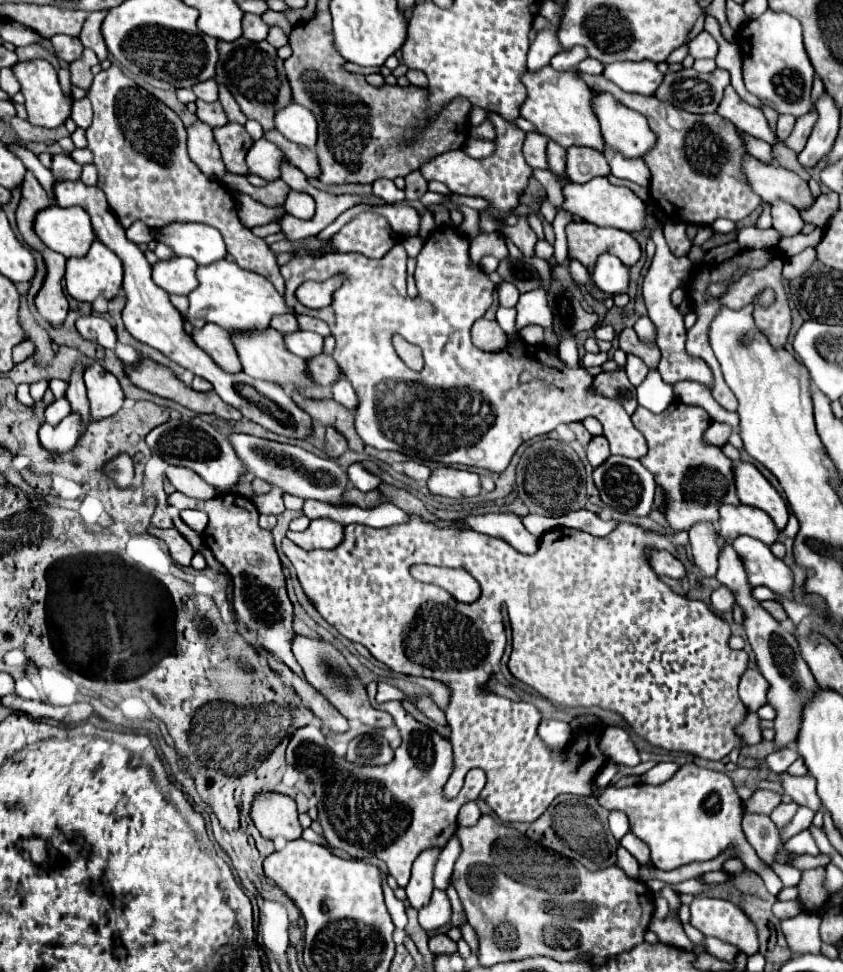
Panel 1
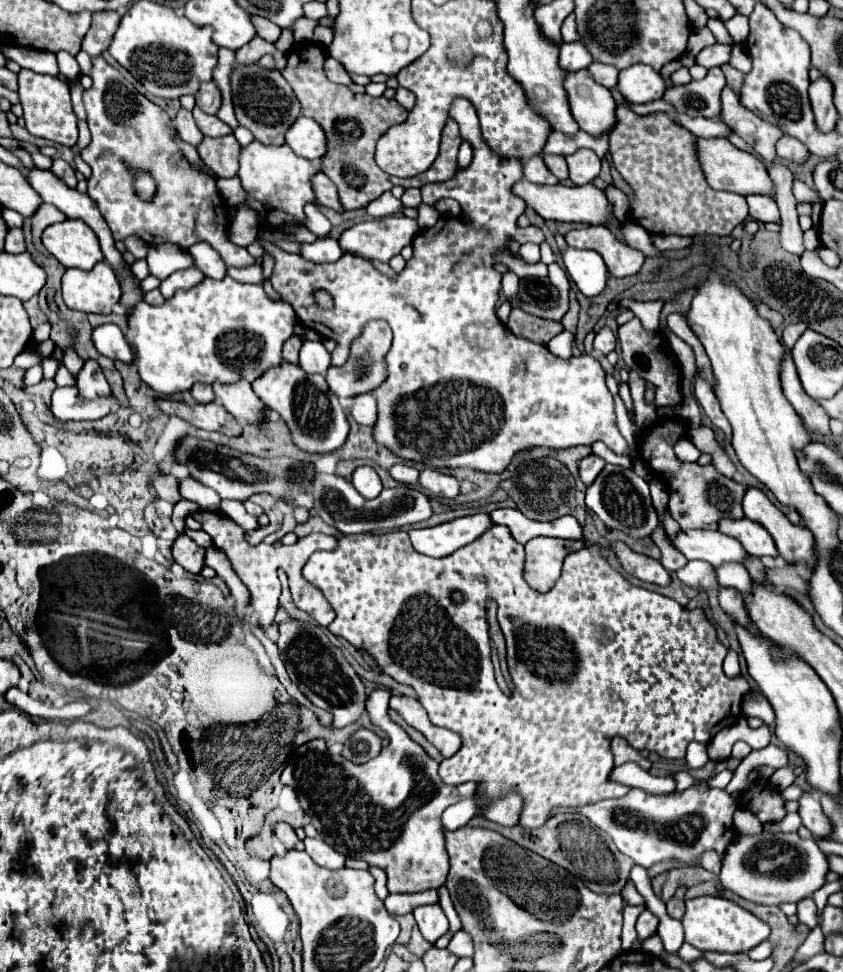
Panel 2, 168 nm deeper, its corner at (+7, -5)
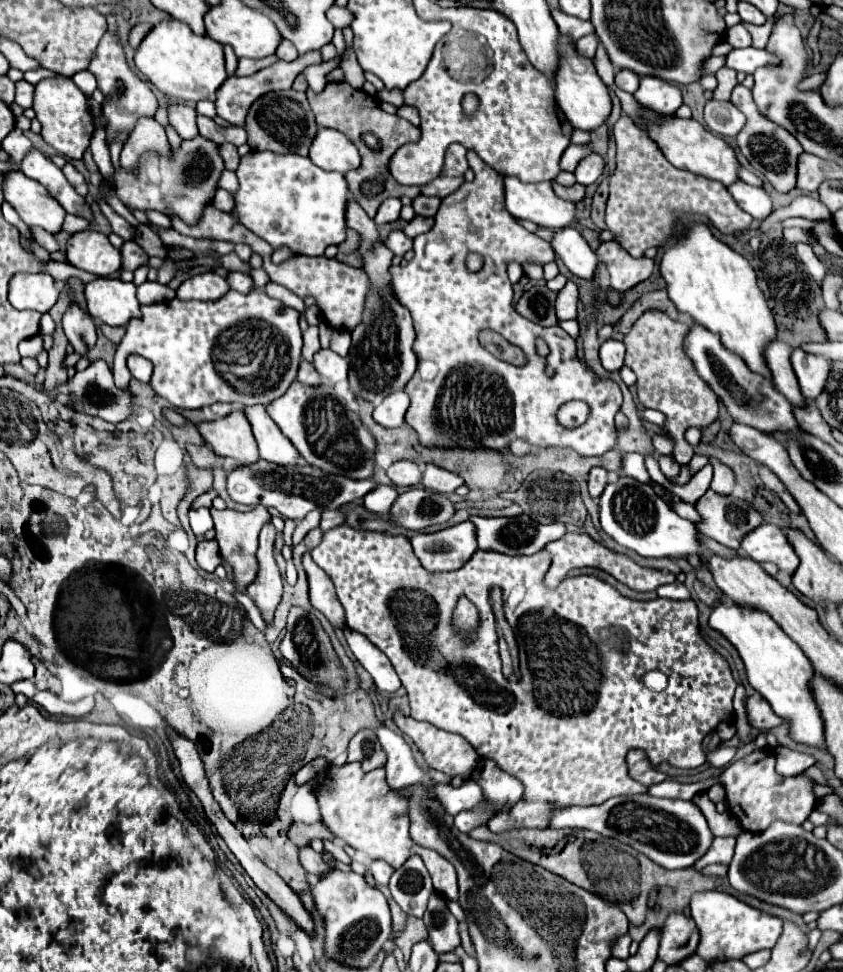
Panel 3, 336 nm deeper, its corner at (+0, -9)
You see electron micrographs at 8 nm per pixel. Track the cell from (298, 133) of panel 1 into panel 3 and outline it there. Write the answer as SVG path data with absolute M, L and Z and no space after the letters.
M320 127L312 145L308 157L314 165L326 169L326 171L340 171L346 173L350 169L356 169L360 165L358 149L350 143L350 139L334 129Z

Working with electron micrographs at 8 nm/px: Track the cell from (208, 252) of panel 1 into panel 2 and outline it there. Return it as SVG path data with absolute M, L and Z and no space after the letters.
M199 243L199 245L193 245L189 249L189 253L193 255L195 259L195 267L199 267L209 279L225 279L227 275L227 265L223 263L223 259L219 257L219 253L215 253L207 243Z

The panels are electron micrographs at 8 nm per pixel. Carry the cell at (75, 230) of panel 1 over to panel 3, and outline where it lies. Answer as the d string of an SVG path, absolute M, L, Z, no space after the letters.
M78 231L66 243L68 263L98 277L108 277L120 269L120 251L110 245L100 231Z

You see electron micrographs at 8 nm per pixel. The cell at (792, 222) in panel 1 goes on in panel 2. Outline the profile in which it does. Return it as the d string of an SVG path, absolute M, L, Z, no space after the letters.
M747 195L745 201L749 205L749 215L755 221L763 221L763 223L775 221L775 223L779 223L779 209L777 209L775 199L771 199L767 195Z

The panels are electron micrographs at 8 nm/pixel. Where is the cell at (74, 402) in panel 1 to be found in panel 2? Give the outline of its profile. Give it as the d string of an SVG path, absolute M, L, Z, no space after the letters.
M69 345L69 347L63 349L63 365L65 365L73 375L77 375L79 369L83 367L83 359L77 355L77 351L73 349L73 345Z

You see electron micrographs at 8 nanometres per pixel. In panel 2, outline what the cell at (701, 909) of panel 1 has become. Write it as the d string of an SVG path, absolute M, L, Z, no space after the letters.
M703 895L685 901L687 911L683 917L683 929L685 929L685 941L699 951L717 951L717 953L747 953L749 949L757 947L761 941L765 941L771 933L771 927L753 917L747 909L735 905L729 899Z

